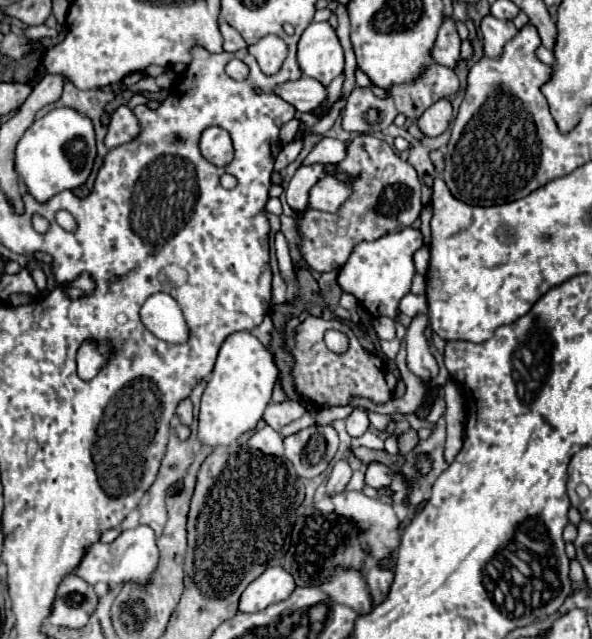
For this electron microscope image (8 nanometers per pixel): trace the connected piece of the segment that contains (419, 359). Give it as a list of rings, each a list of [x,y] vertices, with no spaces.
[[[419,315],[413,319],[411,327],[407,329],[405,345],[407,345],[407,367],[421,379],[423,385],[427,385],[433,377],[439,375],[439,367],[435,357],[429,351],[427,339],[423,335],[429,319],[425,315]]]

